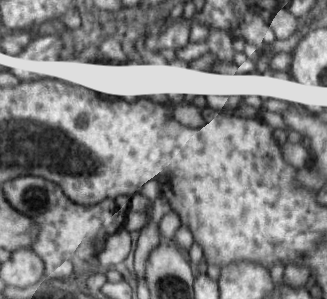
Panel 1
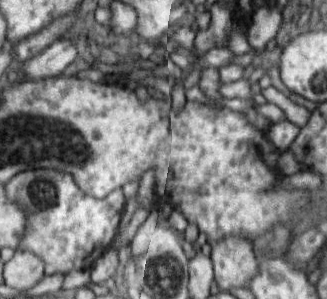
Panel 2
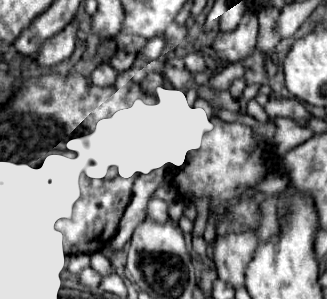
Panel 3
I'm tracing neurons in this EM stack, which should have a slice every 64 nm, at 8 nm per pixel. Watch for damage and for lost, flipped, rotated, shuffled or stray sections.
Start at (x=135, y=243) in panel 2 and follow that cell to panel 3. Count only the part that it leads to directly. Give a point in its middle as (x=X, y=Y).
(x=158, y=209)

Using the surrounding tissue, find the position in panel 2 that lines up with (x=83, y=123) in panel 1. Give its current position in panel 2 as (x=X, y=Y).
(x=91, y=115)

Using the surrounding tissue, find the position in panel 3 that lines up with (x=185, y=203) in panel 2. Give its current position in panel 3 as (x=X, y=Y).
(x=192, y=209)

